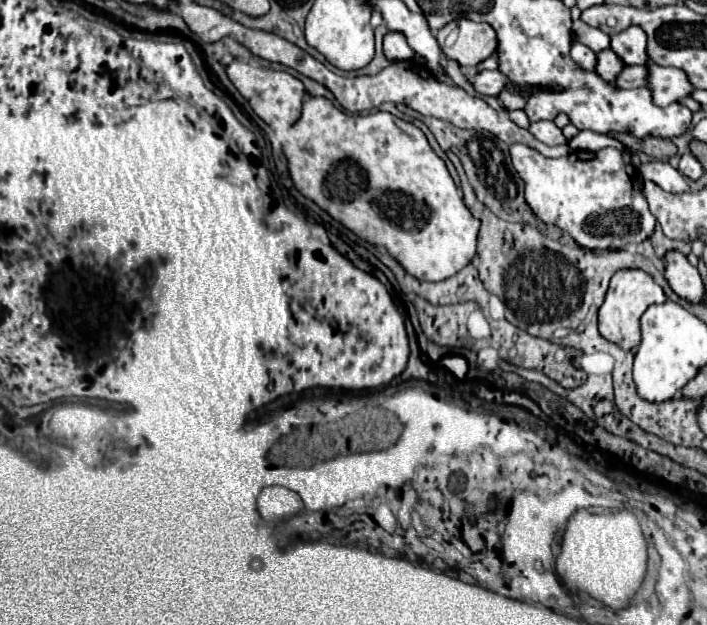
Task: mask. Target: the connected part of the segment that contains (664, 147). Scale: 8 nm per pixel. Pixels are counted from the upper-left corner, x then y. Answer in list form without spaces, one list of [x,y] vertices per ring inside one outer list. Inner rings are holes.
[[[647,137],[647,139],[637,139],[637,145],[635,145],[639,151],[643,151],[645,155],[649,157],[655,157],[655,159],[669,159],[671,155],[677,153],[675,145],[669,141],[669,139],[661,139],[661,137]]]

